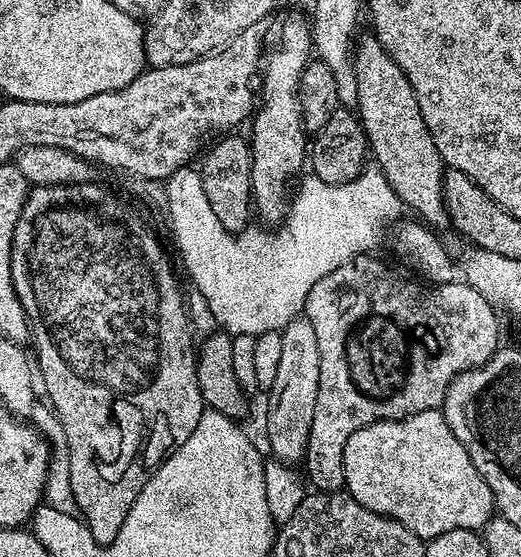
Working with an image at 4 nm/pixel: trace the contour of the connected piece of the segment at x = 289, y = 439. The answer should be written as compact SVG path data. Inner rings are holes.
M305 316L293 318L282 329L282 346L280 365L276 371L276 384L268 391L270 398L266 402L266 438L270 441L270 454L279 462L287 464L301 463L306 456L308 432L312 432L312 416L316 416L316 392L320 384L320 348L316 345L316 332Z

